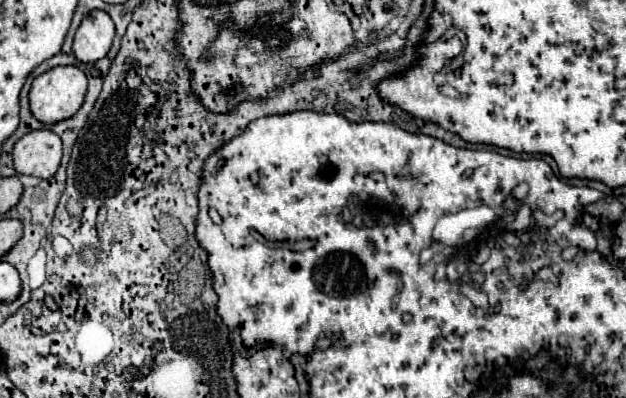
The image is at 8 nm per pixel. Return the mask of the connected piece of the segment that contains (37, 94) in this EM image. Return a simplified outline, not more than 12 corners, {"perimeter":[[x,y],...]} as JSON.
{"perimeter":[[55,66],[33,80],[31,112],[45,124],[79,112],[87,76]]}

